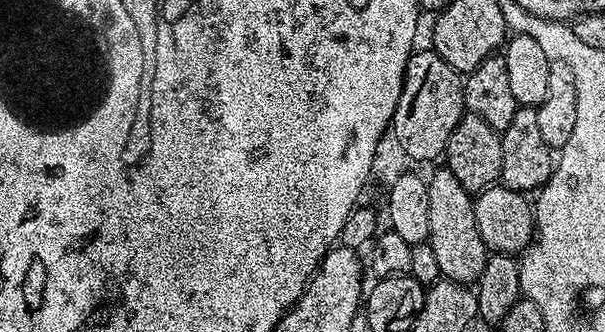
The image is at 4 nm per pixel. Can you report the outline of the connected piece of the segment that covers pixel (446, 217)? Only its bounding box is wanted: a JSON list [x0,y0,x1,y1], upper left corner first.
[426,168,489,284]

